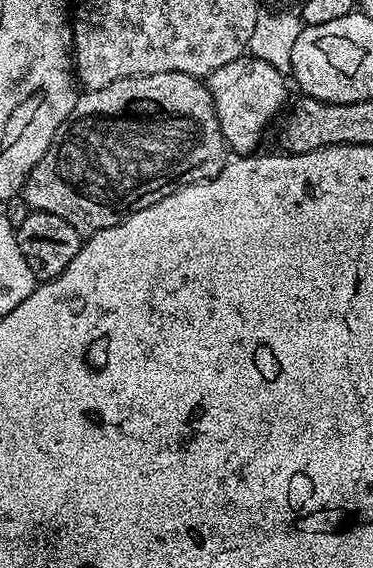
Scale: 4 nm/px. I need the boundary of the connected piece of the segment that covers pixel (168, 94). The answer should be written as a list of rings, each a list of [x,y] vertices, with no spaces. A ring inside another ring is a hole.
[[[158,73],[144,77],[117,79],[113,83],[109,83],[109,87],[89,89],[76,96],[73,111],[67,116],[67,121],[61,123],[49,151],[45,151],[45,155],[41,155],[41,163],[37,163],[37,167],[33,167],[33,171],[27,176],[21,196],[23,202],[27,204],[28,210],[48,213],[49,215],[61,215],[61,219],[65,219],[65,223],[69,223],[79,232],[80,238],[86,239],[93,236],[97,231],[105,231],[105,227],[119,225],[129,215],[165,199],[165,195],[169,195],[181,187],[196,185],[199,181],[213,180],[222,171],[228,160],[227,140],[221,135],[221,123],[215,114],[215,101],[212,99],[206,84],[200,78],[184,73]]]

